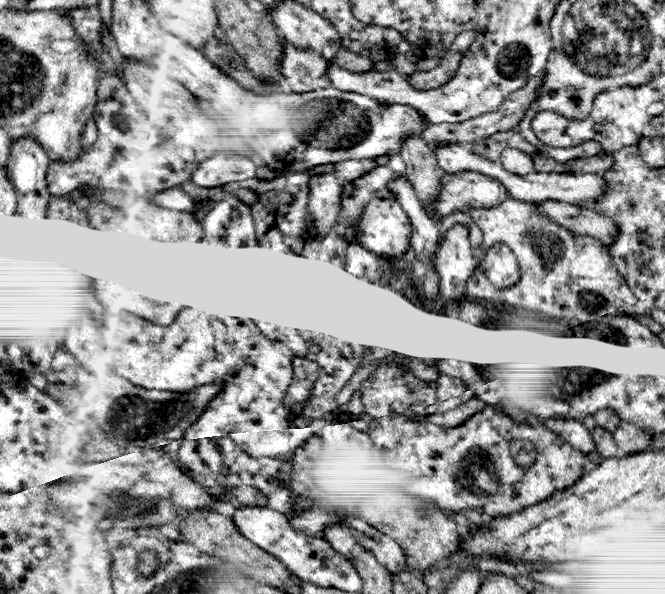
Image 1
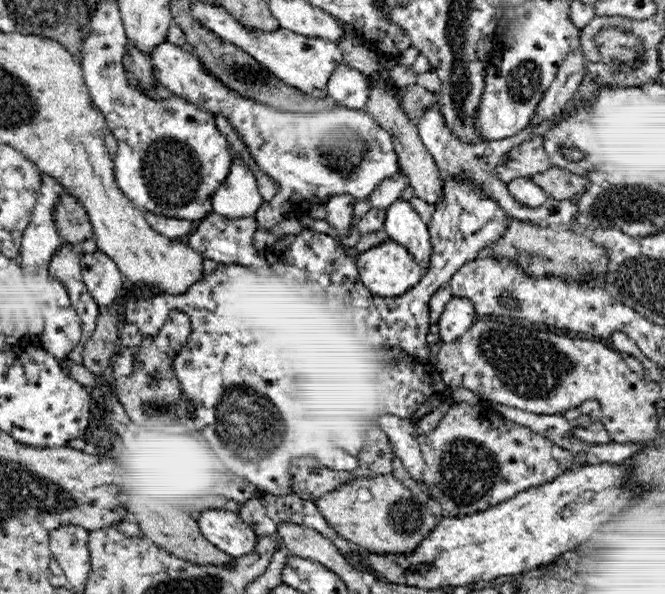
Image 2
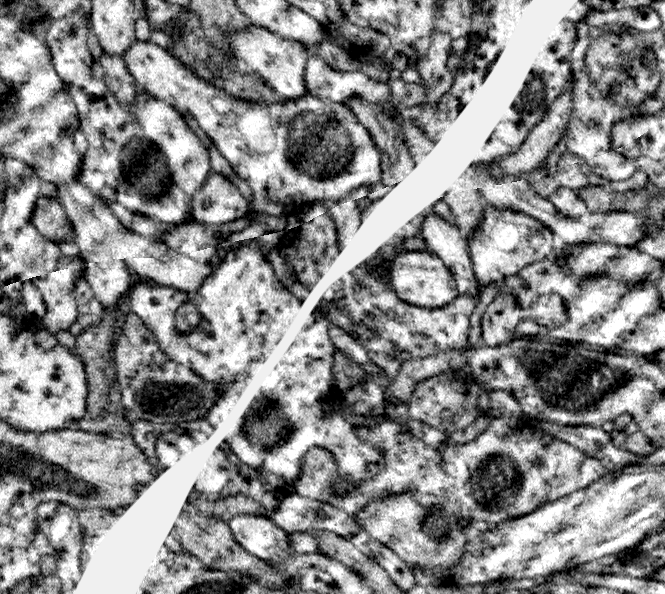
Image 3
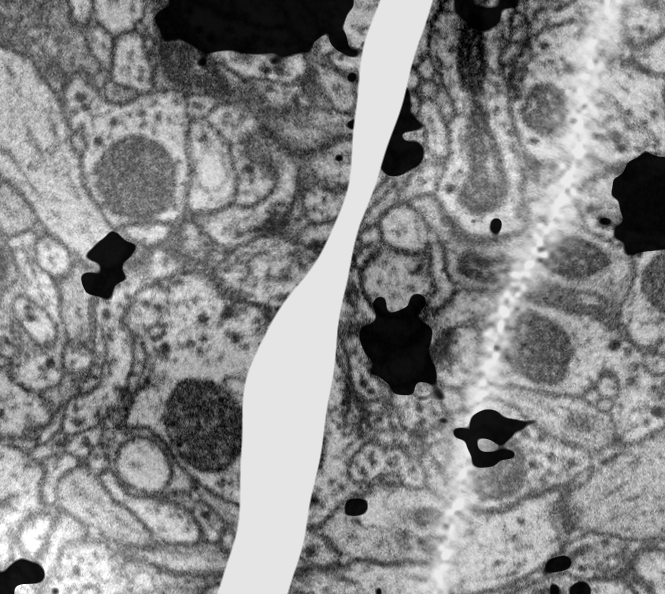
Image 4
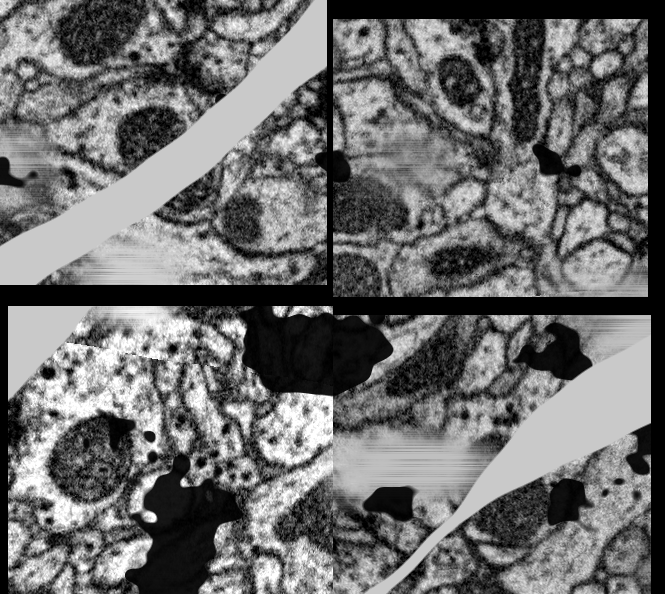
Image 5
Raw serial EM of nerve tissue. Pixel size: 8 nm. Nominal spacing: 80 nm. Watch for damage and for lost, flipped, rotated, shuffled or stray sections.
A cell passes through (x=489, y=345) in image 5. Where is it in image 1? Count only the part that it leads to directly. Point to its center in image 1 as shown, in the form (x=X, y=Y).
(x=326, y=127)

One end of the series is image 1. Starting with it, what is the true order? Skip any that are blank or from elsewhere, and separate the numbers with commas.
1, 3, 2, 5, 4

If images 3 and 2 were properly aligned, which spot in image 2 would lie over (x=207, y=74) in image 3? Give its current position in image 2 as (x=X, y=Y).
(x=242, y=84)

